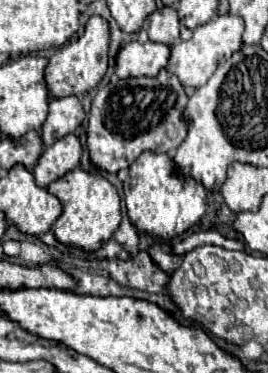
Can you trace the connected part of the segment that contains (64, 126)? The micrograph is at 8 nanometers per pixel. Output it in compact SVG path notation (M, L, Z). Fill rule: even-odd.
M77 96L51 98L49 116L47 116L43 130L41 130L43 142L47 146L57 142L61 136L75 132L83 120L85 120L85 110L83 110L83 104Z

